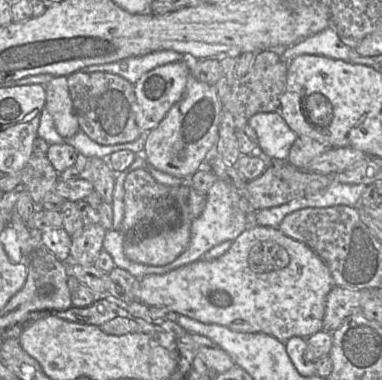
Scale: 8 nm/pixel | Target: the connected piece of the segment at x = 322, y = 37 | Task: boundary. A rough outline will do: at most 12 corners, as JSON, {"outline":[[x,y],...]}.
{"outline":[[332,26],[287,48],[287,64],[299,55],[344,61],[357,56]]}

